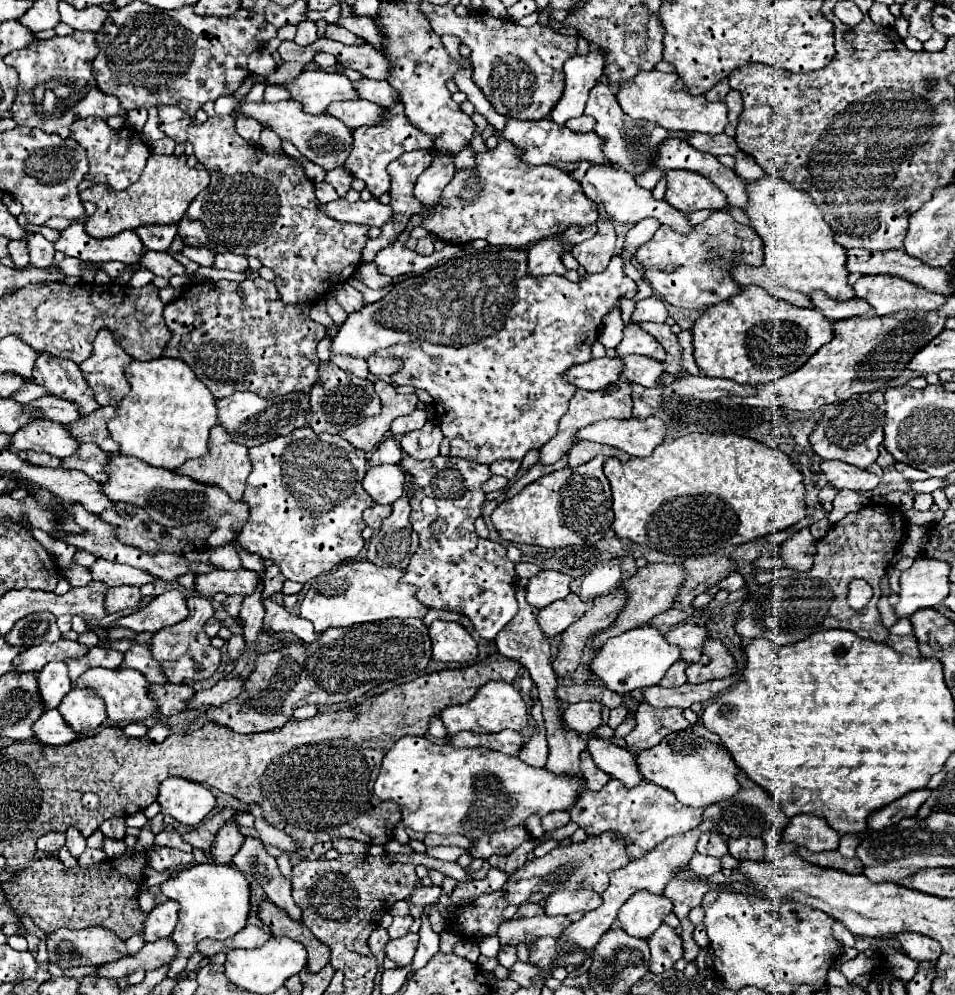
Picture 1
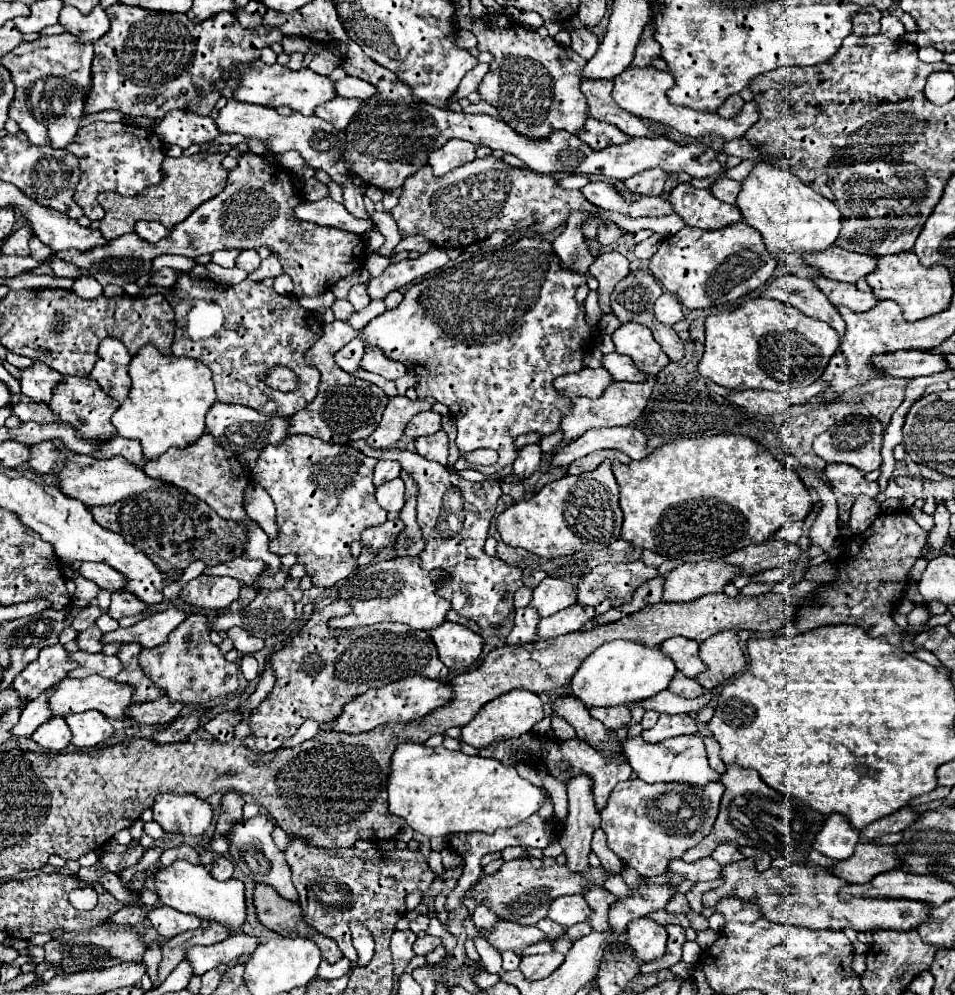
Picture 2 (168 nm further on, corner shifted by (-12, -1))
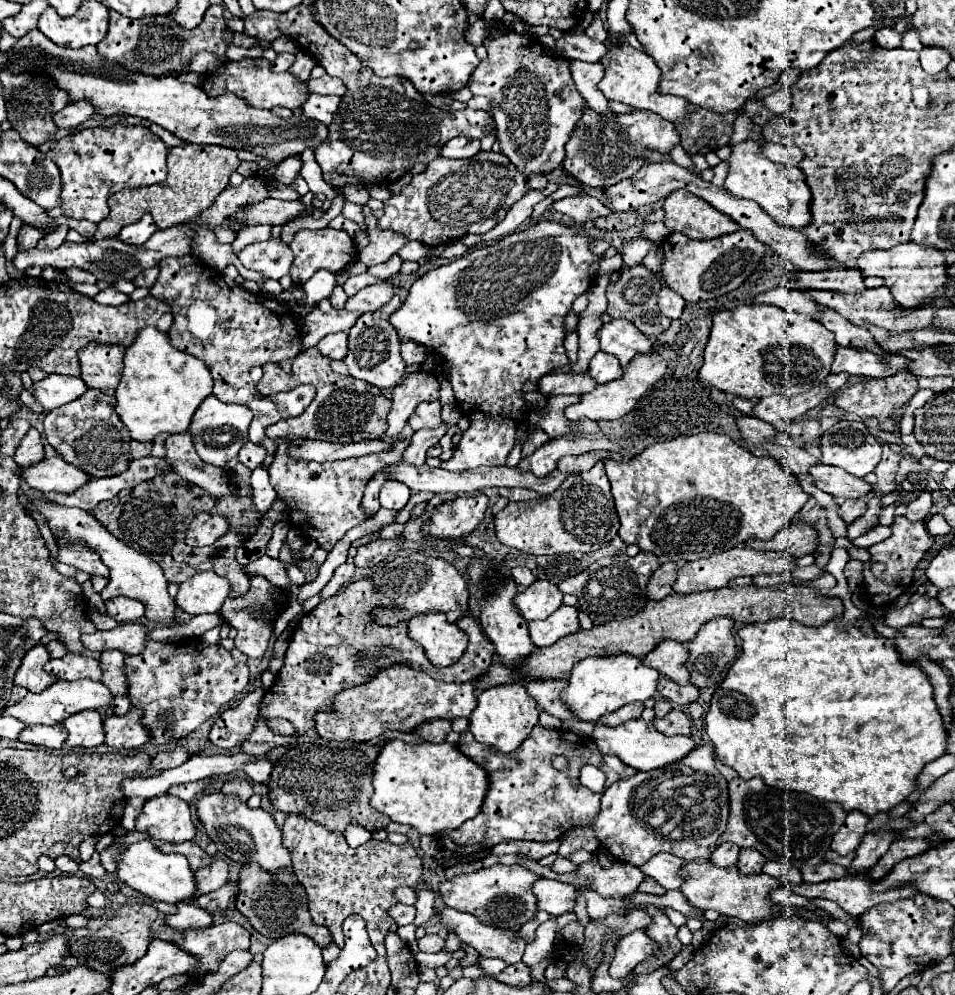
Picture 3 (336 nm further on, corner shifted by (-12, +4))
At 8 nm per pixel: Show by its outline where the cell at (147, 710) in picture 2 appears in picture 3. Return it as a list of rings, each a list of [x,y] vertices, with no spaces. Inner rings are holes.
[[[132,707],[124,717],[108,715],[104,721],[106,745],[114,749],[138,749],[150,741],[148,729],[140,723],[142,711]]]

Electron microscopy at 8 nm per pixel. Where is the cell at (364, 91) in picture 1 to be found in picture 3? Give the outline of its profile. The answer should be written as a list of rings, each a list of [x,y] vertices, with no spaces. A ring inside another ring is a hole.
[[[322,75],[320,79],[310,79],[308,81],[308,91],[310,93],[320,93],[320,95],[338,95],[342,97],[344,95],[344,83],[336,77],[330,77],[330,75]]]

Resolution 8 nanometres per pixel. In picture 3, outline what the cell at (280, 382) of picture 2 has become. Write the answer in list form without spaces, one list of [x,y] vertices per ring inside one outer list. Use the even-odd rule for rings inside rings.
[[[316,347],[300,353],[294,359],[292,373],[284,373],[280,367],[276,367],[276,363],[266,363],[262,369],[264,369],[264,377],[256,383],[256,389],[263,396],[289,391],[300,384],[314,385],[318,389],[316,399],[302,415],[274,423],[272,427],[266,429],[266,435],[270,439],[322,439],[328,443],[346,445],[352,441],[360,443],[360,441],[384,437],[384,431],[388,429],[386,417],[390,411],[390,401],[384,397],[384,393],[378,387],[366,385],[364,381],[334,373],[330,369],[328,357],[320,355]],[[279,381],[294,381],[294,383],[278,383]]]

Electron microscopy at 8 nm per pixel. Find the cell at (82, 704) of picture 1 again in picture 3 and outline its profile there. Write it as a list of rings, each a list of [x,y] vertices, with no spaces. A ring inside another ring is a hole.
[[[80,711],[62,723],[68,731],[64,747],[98,747],[104,743],[104,727],[98,711]]]

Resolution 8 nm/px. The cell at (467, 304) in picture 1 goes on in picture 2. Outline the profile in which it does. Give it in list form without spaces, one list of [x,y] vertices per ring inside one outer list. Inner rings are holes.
[[[524,236],[510,246],[474,256],[434,278],[412,284],[394,310],[386,310],[362,328],[360,340],[380,348],[390,360],[402,362],[406,372],[416,378],[414,390],[420,398],[434,396],[450,408],[458,428],[456,444],[462,454],[454,468],[472,468],[486,476],[494,476],[516,460],[516,438],[520,434],[536,432],[542,438],[550,436],[572,410],[570,398],[560,396],[552,382],[562,374],[582,370],[584,356],[600,342],[600,328],[588,324],[586,308],[574,298],[576,288],[586,282],[586,275],[560,268],[548,240]],[[476,448],[496,450],[500,456],[498,462],[494,466],[470,464],[464,456]]]

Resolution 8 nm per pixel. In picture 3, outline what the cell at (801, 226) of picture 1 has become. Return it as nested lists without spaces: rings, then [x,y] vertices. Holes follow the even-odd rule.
[[[746,139],[742,143],[732,145],[732,155],[728,159],[728,177],[724,187],[742,199],[756,201],[776,223],[792,227],[796,231],[808,227],[810,223],[810,199],[812,193],[806,185],[806,177],[798,167],[786,167],[780,163],[772,163],[768,157],[762,155],[762,143]]]

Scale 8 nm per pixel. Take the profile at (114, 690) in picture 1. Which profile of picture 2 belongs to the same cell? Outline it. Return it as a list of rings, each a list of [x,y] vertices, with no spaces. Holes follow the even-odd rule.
[[[88,676],[88,678],[64,678],[60,682],[60,688],[54,696],[50,696],[50,708],[54,716],[68,716],[72,712],[86,712],[86,710],[100,710],[108,718],[116,720],[126,720],[126,708],[132,702],[132,688],[128,684],[116,684],[114,680],[102,678],[102,676]]]

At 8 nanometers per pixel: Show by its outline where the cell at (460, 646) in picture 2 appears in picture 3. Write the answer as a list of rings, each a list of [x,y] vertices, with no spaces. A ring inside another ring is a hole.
[[[444,613],[414,615],[408,621],[408,637],[424,647],[424,653],[434,667],[456,663],[468,645],[466,633],[460,631],[458,625],[448,623]]]

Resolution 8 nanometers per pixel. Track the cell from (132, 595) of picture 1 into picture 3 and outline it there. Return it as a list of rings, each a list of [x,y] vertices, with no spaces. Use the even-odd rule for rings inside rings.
[[[114,597],[106,601],[106,615],[116,619],[118,623],[132,623],[144,615],[144,605],[128,597]]]

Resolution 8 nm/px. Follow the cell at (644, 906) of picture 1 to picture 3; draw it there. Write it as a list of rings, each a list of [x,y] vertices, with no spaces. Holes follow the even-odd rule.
[[[642,929],[622,937],[616,945],[616,953],[614,953],[614,959],[612,959],[610,969],[608,969],[612,979],[622,979],[628,973],[632,973],[632,969],[640,961],[650,957],[656,949],[658,949],[656,943]]]

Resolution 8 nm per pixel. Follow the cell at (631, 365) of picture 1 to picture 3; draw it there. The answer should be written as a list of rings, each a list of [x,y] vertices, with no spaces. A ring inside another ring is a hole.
[[[598,351],[596,357],[590,361],[588,375],[592,375],[592,379],[596,383],[608,383],[608,381],[622,377],[622,367],[620,367],[616,357],[612,357],[604,351]]]

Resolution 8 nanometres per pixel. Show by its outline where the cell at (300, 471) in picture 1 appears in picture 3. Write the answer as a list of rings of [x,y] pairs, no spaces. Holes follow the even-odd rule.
[[[276,439],[276,457],[268,469],[270,483],[278,493],[278,499],[288,505],[290,521],[294,527],[302,529],[302,537],[310,537],[318,543],[318,547],[330,551],[348,529],[368,519],[360,507],[366,483],[376,471],[402,461],[402,453],[406,451],[408,443],[410,439],[396,439],[388,451],[332,463],[300,463],[286,453],[290,443],[286,439]]]

